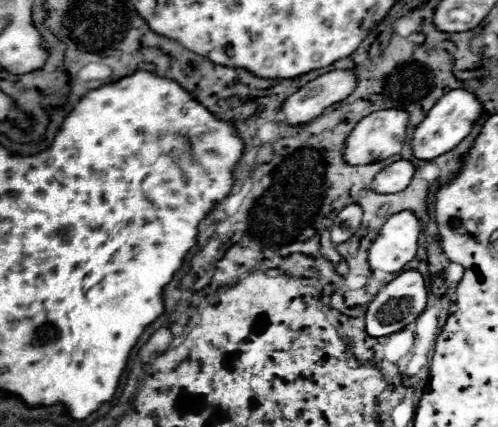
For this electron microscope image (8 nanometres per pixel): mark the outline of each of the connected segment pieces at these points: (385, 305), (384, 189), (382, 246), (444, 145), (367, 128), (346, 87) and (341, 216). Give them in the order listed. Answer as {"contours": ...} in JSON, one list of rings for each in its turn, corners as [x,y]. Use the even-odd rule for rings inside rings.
{"contours":[[[[402,271],[396,279],[392,279],[368,305],[366,311],[366,331],[372,337],[384,337],[384,335],[392,335],[396,331],[402,331],[408,323],[412,323],[426,307],[428,301],[428,291],[426,291],[426,283],[420,271]]],[[[394,161],[392,165],[388,165],[386,169],[382,169],[378,175],[376,175],[376,181],[374,181],[374,189],[376,193],[398,193],[398,191],[404,191],[412,177],[414,177],[414,163],[412,161]]],[[[412,211],[392,215],[370,247],[370,269],[382,269],[386,273],[402,271],[404,265],[416,257],[420,231],[420,219]]],[[[452,89],[452,93],[446,93],[424,117],[424,121],[416,127],[414,137],[412,137],[412,147],[414,155],[418,159],[434,159],[442,153],[452,151],[468,133],[472,131],[474,123],[482,115],[482,105],[480,99],[468,91],[468,89]]],[[[382,109],[370,113],[348,135],[344,159],[350,165],[364,165],[364,163],[376,163],[392,155],[398,155],[406,139],[406,127],[408,127],[408,113],[402,109]]],[[[336,69],[320,75],[286,99],[282,105],[284,121],[298,125],[316,119],[326,107],[350,97],[356,89],[356,83],[358,77],[354,69]]],[[[348,205],[346,209],[342,209],[336,215],[336,219],[332,223],[332,229],[330,229],[332,241],[334,243],[348,241],[358,231],[360,221],[362,221],[362,207],[360,205]]]]}

